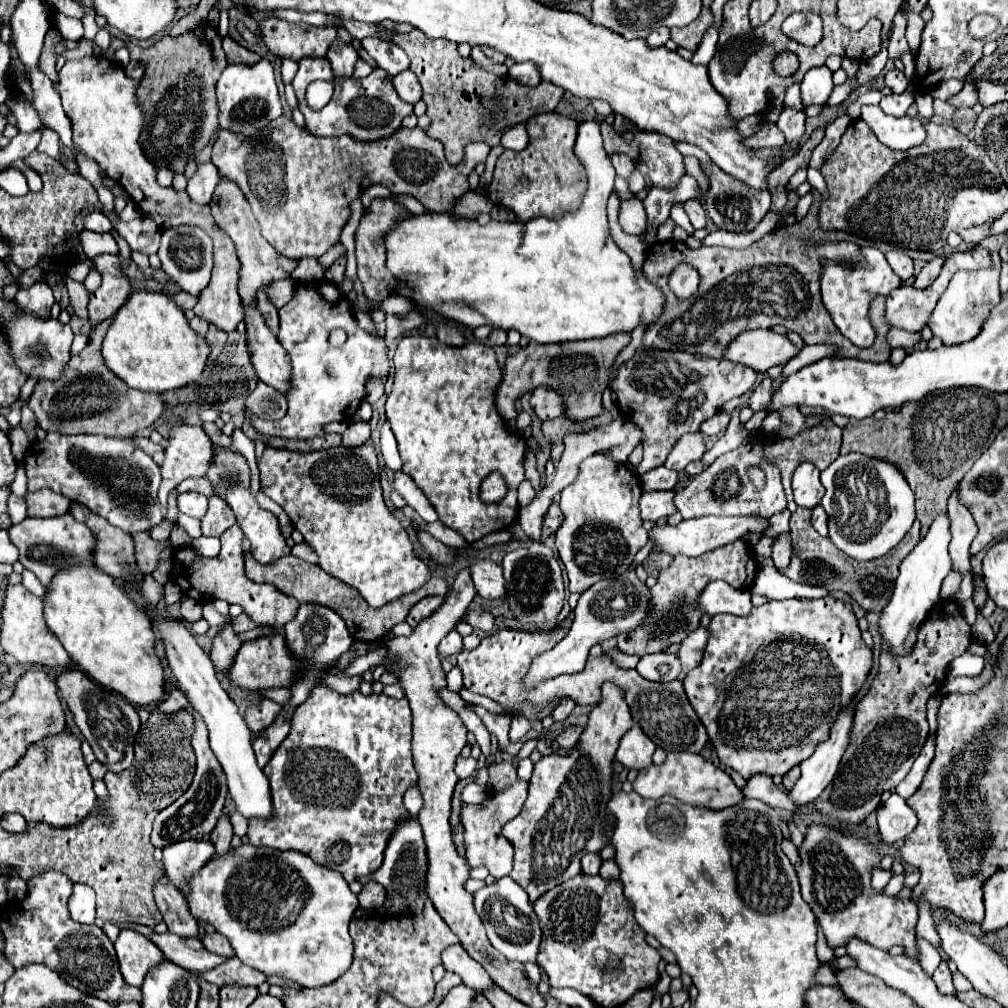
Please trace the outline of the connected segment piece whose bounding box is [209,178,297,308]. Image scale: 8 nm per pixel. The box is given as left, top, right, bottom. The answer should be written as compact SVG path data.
M221 178L219 186L215 188L215 194L213 194L213 200L211 200L211 214L217 222L217 226L221 230L225 230L231 240L235 242L237 246L237 256L241 260L241 270L239 270L239 294L243 298L243 304L247 308L255 306L255 300L257 300L257 290L259 286L265 286L265 284L271 284L275 280L285 280L291 276L291 272L295 270L297 266L297 260L291 260L283 254L279 254L275 248L271 248L265 238L261 236L261 230L259 230L259 224L251 212L251 206L247 202L247 198L241 194L239 186L235 186L235 182L229 182L225 178Z

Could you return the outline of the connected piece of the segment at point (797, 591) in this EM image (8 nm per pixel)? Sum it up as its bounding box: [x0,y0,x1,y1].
[749,566,829,600]

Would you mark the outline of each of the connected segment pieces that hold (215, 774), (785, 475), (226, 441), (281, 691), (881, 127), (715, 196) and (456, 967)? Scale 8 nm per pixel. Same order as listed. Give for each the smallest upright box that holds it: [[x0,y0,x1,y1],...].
[[151,710,229,848],[765,418,841,496],[203,424,231,448],[261,688,289,704],[861,106,927,150],[699,162,771,232],[441,944,495,992]]

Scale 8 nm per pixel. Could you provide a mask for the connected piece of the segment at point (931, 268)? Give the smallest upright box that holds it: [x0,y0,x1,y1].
[913,256,945,288]

